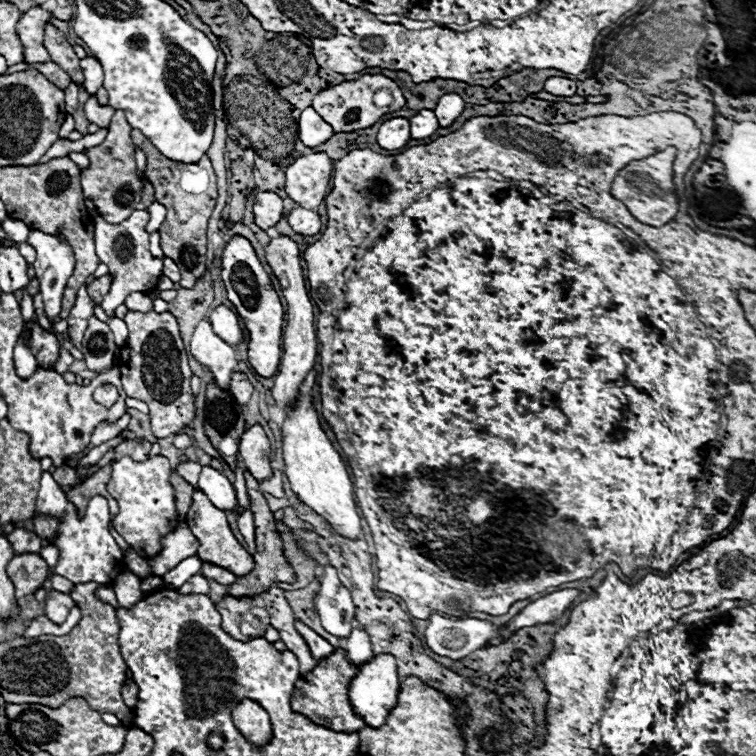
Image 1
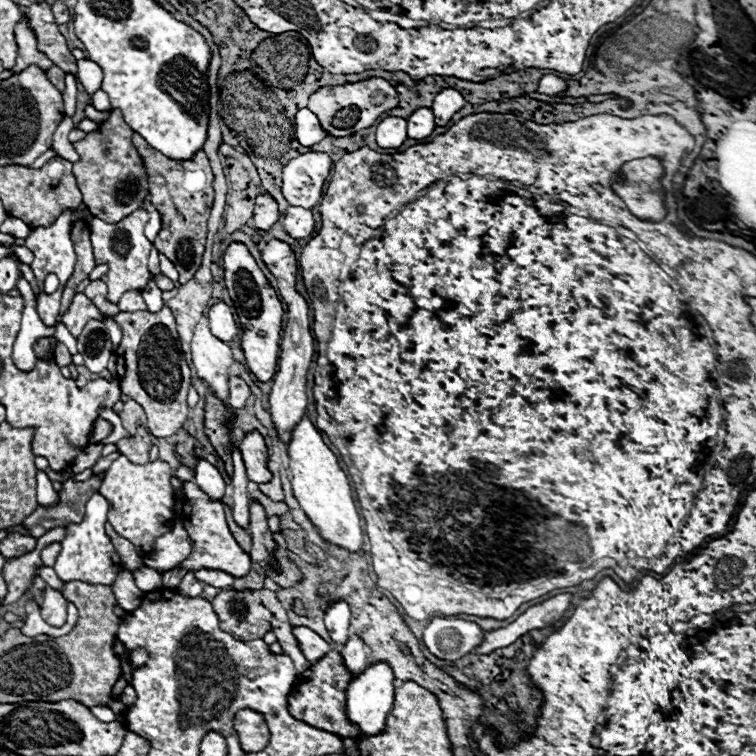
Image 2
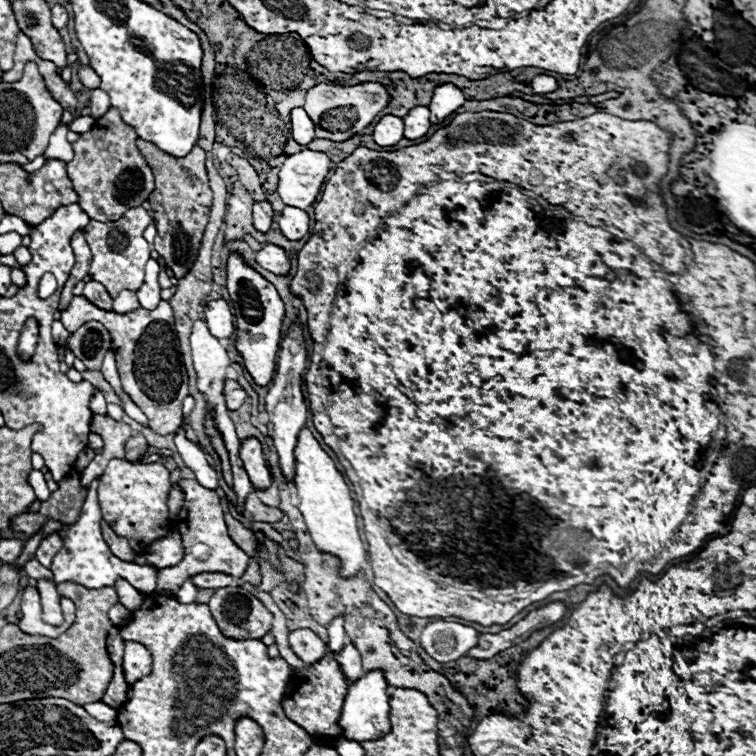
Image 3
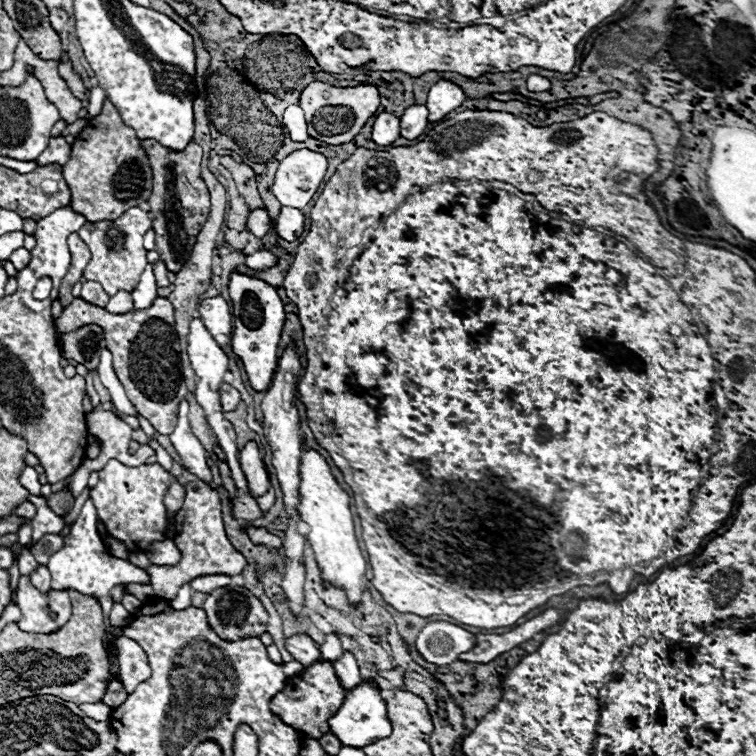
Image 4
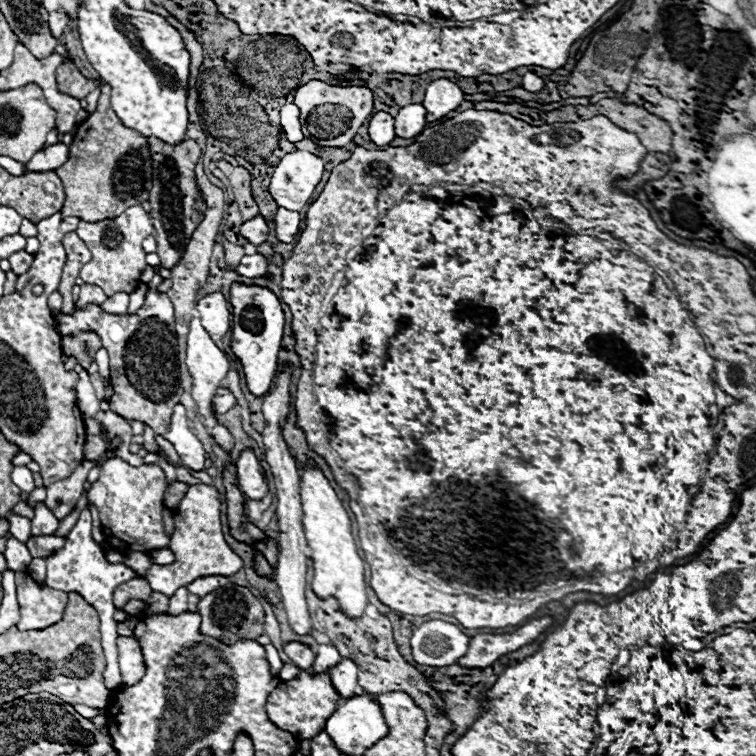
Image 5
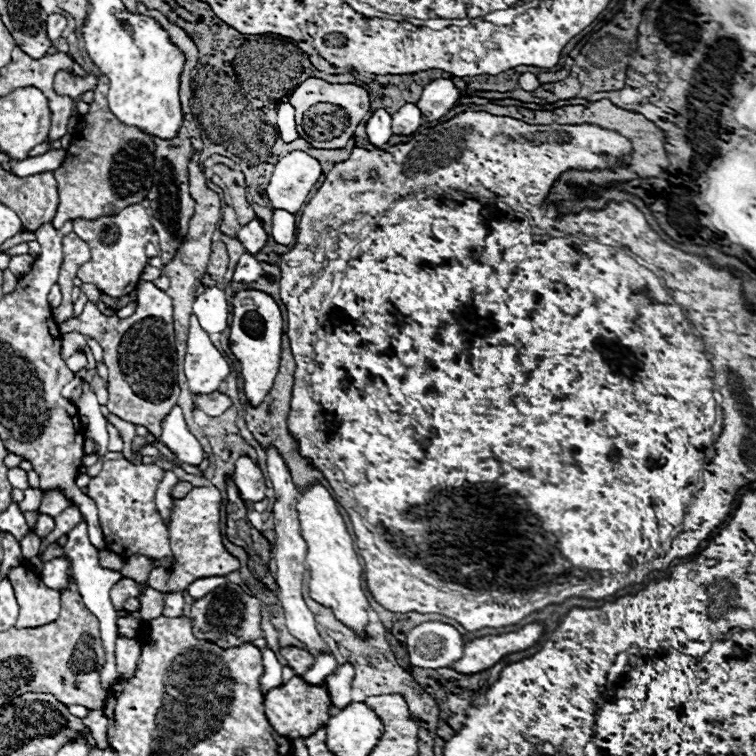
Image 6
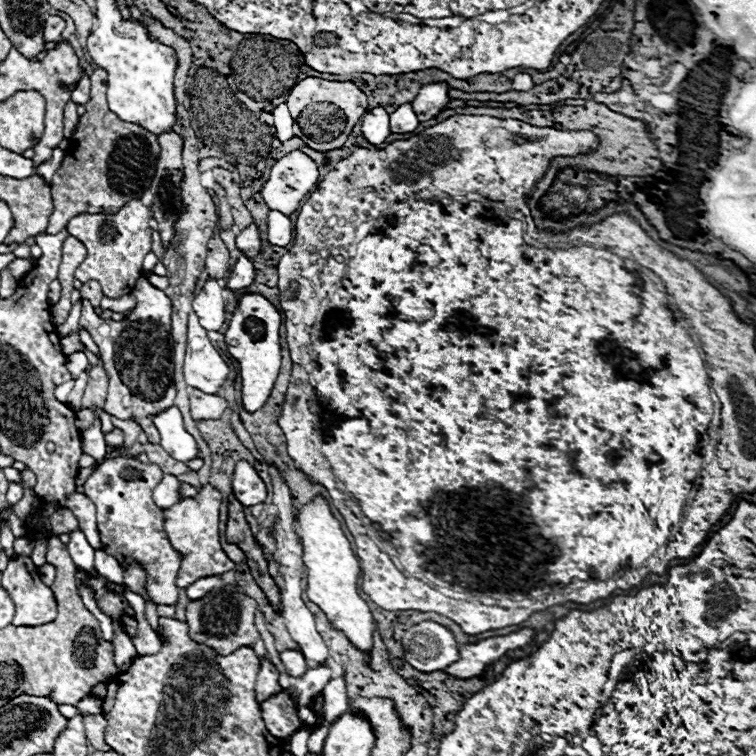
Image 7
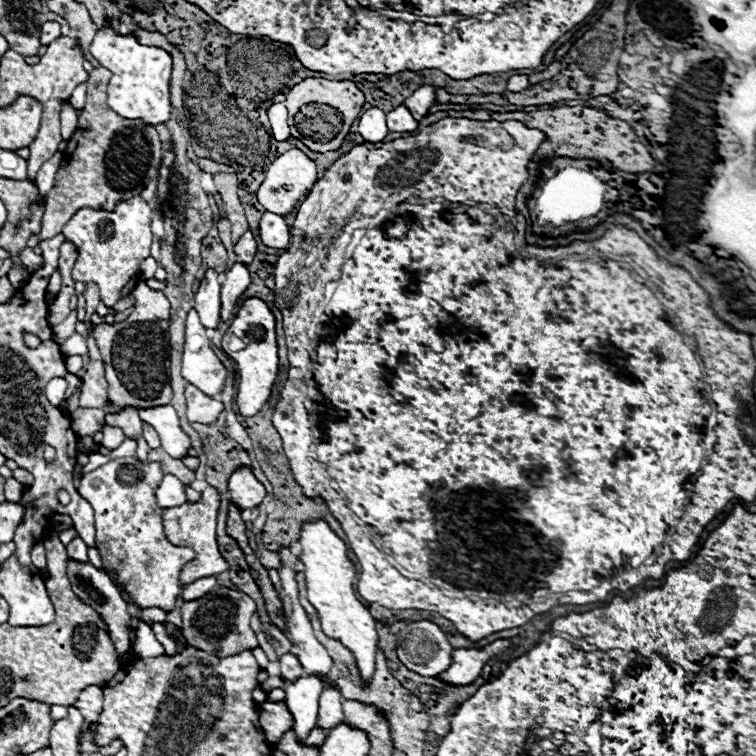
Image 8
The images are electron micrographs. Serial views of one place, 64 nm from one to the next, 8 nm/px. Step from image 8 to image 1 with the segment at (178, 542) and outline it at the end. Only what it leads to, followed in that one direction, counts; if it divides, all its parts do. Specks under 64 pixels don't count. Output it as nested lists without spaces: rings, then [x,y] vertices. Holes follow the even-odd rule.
[[[194,490],[194,502],[190,506],[188,516],[184,518],[184,522],[190,526],[192,534],[198,538],[200,548],[198,548],[198,556],[202,558],[202,562],[212,562],[216,566],[222,566],[230,572],[234,572],[238,578],[246,576],[252,568],[254,568],[254,556],[248,554],[248,550],[234,538],[228,520],[226,520],[226,512],[216,508],[200,490]]]

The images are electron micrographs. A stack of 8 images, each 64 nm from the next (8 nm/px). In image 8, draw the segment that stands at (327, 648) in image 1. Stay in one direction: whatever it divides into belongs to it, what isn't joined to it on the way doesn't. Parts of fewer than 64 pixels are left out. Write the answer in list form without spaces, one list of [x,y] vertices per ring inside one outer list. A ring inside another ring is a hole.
[[[288,652],[288,654],[280,656],[280,676],[284,680],[294,680],[294,678],[300,678],[302,674],[304,674],[302,664],[294,654]]]

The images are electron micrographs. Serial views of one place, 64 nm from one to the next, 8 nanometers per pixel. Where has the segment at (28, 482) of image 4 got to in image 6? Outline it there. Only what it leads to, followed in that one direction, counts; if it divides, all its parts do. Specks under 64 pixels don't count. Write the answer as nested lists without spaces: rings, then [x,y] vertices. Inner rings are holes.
[[[10,468],[10,470],[8,470],[8,480],[10,480],[10,484],[12,484],[14,488],[18,488],[18,490],[30,488],[30,484],[28,484],[28,474],[26,474],[26,470],[22,470],[22,468]]]

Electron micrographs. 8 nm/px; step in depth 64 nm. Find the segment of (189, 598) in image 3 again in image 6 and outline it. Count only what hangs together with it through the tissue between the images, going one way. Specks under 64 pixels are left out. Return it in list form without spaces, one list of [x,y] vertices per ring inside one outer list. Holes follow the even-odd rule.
[[[174,592],[166,596],[166,606],[164,606],[164,616],[182,616],[184,610],[184,592]]]

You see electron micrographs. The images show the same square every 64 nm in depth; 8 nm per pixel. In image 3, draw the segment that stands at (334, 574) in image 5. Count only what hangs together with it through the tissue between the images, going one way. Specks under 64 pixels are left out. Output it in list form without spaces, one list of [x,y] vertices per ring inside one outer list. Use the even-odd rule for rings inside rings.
[[[304,426],[298,434],[298,442],[294,448],[294,460],[296,460],[296,474],[294,474],[294,486],[298,494],[298,510],[304,516],[304,522],[312,534],[312,540],[320,550],[332,552],[344,562],[344,576],[354,576],[362,564],[366,564],[366,548],[360,538],[358,530],[358,516],[354,512],[354,500],[350,496],[350,488],[336,468],[334,460],[328,456],[328,452],[320,446],[320,442],[314,438],[314,434]]]

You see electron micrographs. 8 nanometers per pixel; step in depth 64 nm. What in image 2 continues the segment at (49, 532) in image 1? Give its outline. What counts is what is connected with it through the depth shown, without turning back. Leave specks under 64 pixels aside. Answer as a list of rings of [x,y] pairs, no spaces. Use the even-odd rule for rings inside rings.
[[[104,472],[92,476],[86,482],[64,482],[60,490],[60,504],[56,506],[38,506],[34,514],[30,514],[22,524],[28,528],[30,534],[36,538],[44,536],[48,530],[56,526],[66,526],[70,522],[80,522],[84,518],[86,502],[94,492],[100,492]]]

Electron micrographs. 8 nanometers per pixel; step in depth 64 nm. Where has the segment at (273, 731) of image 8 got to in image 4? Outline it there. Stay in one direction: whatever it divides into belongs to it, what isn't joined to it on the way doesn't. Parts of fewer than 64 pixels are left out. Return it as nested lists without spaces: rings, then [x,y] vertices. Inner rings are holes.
[[[316,662],[310,668],[302,668],[302,672],[290,676],[286,680],[286,686],[276,698],[272,698],[270,706],[272,712],[278,714],[288,726],[296,728],[298,732],[310,736],[310,738],[320,738],[330,732],[328,720],[338,712],[342,700],[346,696],[346,690],[342,688],[334,666],[330,662]]]

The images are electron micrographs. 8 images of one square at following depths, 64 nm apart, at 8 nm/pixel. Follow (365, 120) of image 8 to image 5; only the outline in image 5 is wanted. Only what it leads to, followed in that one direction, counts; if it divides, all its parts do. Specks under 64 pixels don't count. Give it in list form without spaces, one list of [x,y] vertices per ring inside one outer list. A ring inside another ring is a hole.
[[[376,112],[370,120],[368,134],[376,146],[388,146],[396,138],[394,116],[390,116],[388,112]]]

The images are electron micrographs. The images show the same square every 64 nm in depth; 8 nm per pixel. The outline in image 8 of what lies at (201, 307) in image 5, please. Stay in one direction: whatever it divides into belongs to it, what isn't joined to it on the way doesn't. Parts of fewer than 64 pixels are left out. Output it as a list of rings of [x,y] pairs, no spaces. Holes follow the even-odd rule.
[[[208,270],[196,292],[194,310],[200,314],[200,322],[206,328],[220,326],[220,282],[214,270]]]

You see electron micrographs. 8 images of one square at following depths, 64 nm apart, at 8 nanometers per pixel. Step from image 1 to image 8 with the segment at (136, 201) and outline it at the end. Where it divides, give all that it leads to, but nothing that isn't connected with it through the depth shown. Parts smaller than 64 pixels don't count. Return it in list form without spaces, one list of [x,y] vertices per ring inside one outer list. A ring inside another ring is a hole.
[[[102,66],[90,72],[86,106],[78,118],[76,132],[68,140],[62,158],[64,164],[56,174],[54,188],[48,192],[42,230],[40,234],[28,238],[30,248],[38,246],[44,238],[60,234],[70,216],[74,216],[80,208],[114,210],[118,202],[142,194],[146,184],[158,176],[158,166],[162,160],[160,134],[142,120],[126,120],[110,110],[106,104],[106,86],[110,76],[112,74]]]

